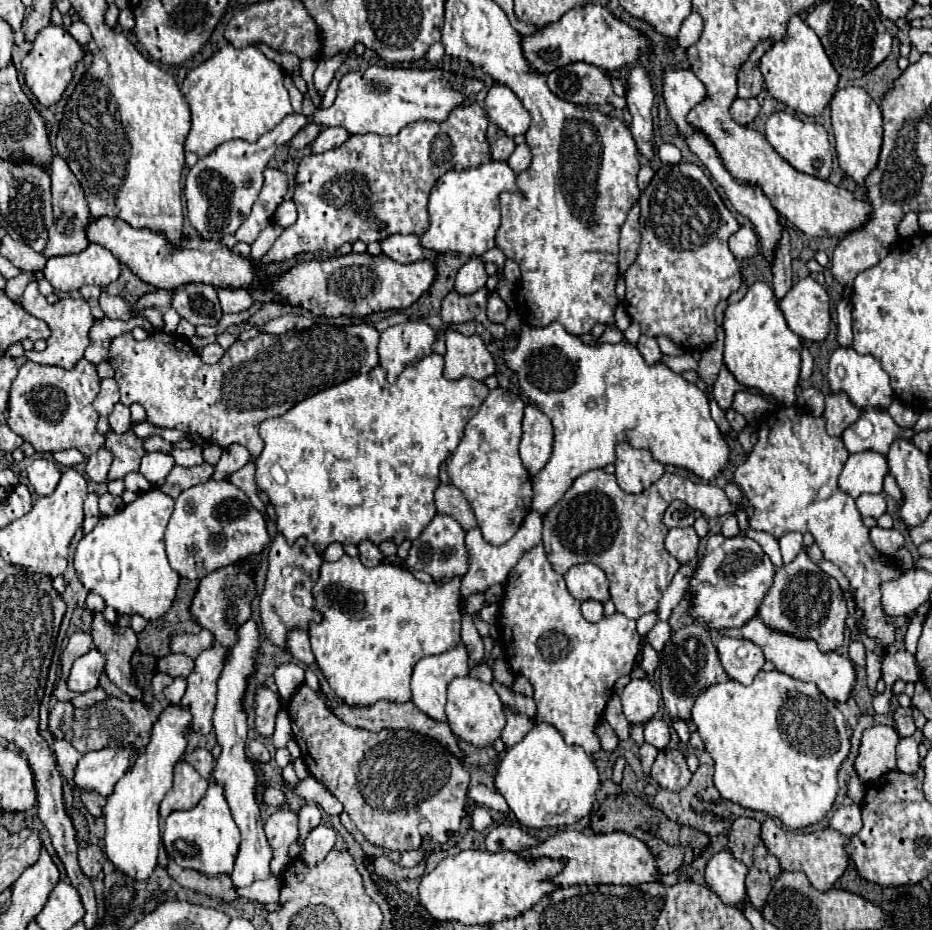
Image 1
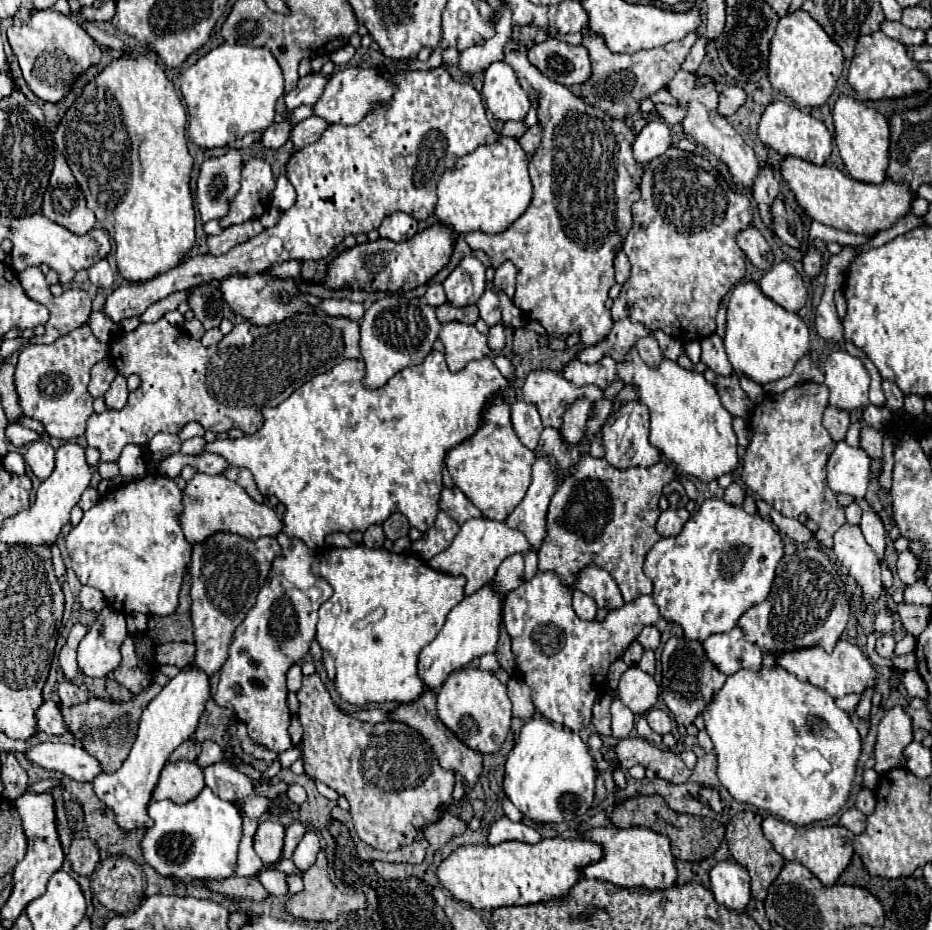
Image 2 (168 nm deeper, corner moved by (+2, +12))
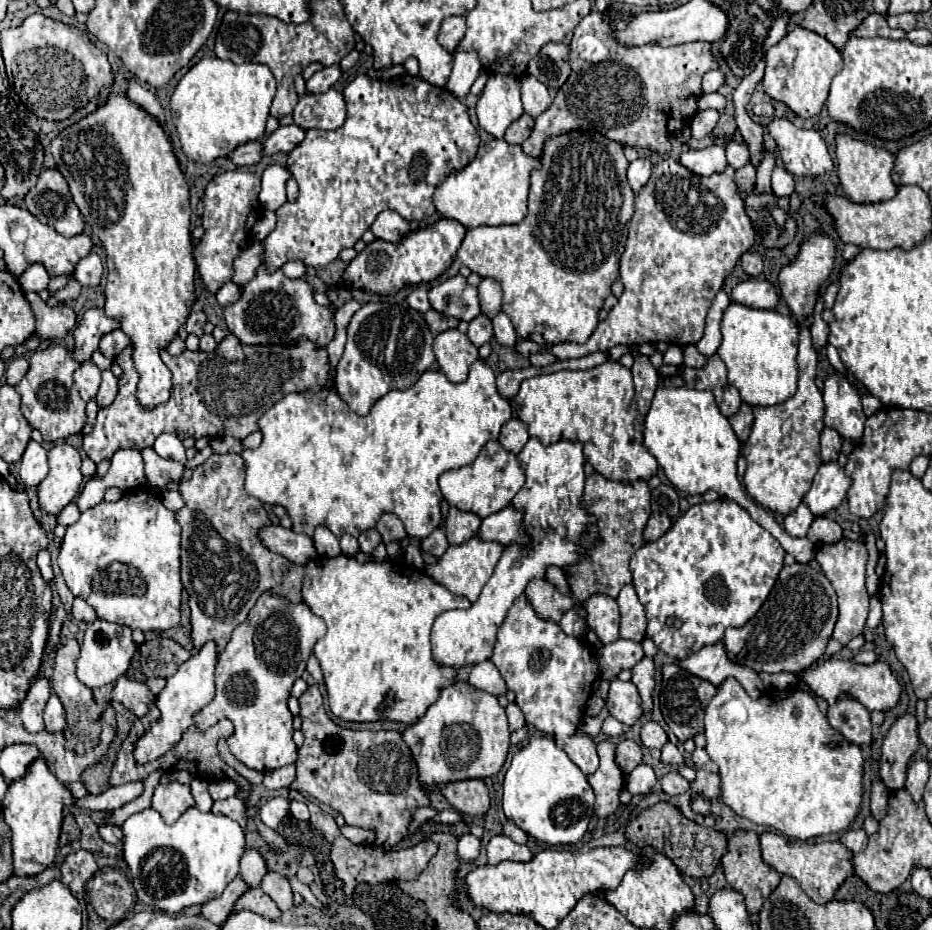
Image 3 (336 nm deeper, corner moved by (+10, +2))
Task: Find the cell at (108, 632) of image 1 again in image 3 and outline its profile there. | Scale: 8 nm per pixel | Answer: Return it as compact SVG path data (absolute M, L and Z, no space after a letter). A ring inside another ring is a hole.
M121 676L113 688L113 700L121 702L137 718L143 718L147 714L149 704L155 700L155 694L147 688L147 684Z

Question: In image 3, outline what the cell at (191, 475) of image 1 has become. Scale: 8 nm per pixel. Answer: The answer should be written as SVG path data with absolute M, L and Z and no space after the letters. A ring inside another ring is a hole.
M177 490L161 494L161 502L165 504L165 508L169 508L169 510L173 510L173 512L177 512L179 508L183 508L183 504L185 504L183 498L181 498L181 494L179 494Z

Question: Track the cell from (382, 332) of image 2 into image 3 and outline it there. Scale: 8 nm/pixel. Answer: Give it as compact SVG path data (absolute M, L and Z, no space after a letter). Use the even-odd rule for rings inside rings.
M367 302L351 318L347 326L345 352L337 364L335 388L345 404L359 416L367 416L369 408L391 390L413 386L419 376L435 362L433 336L423 314L409 308L407 302Z

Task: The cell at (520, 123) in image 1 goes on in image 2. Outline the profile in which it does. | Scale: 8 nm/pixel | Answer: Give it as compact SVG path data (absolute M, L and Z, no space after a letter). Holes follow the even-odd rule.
M493 62L493 66L485 70L481 94L493 116L503 122L523 120L531 108L529 98L519 86L513 68L505 62Z

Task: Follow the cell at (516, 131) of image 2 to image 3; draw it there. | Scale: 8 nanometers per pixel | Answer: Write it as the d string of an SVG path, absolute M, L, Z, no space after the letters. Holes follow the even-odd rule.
M523 114L521 118L517 118L505 132L505 142L507 144L523 144L529 134L531 134L531 128L535 124L535 118L529 116L529 114Z

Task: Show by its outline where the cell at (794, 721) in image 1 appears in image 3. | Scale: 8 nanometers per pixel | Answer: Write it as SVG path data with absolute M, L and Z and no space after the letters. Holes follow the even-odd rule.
M727 678L717 686L717 694L705 710L705 736L705 750L719 766L723 802L737 816L761 826L777 828L781 834L797 840L843 832L855 822L863 800L861 748L855 744L841 748L825 746L827 742L839 742L841 736L829 726L811 694L793 688L753 700L735 678Z

